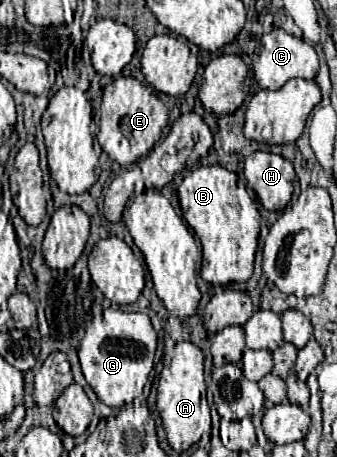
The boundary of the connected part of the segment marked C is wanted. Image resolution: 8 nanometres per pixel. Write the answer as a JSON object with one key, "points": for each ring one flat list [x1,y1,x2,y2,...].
{"points":[[273,28,269,34,263,34,259,52,253,58,255,80,265,90,279,90,287,80,297,78,297,76,305,80,313,80,317,70,319,70,319,60,317,60,315,48,297,36,287,34,281,28]]}

